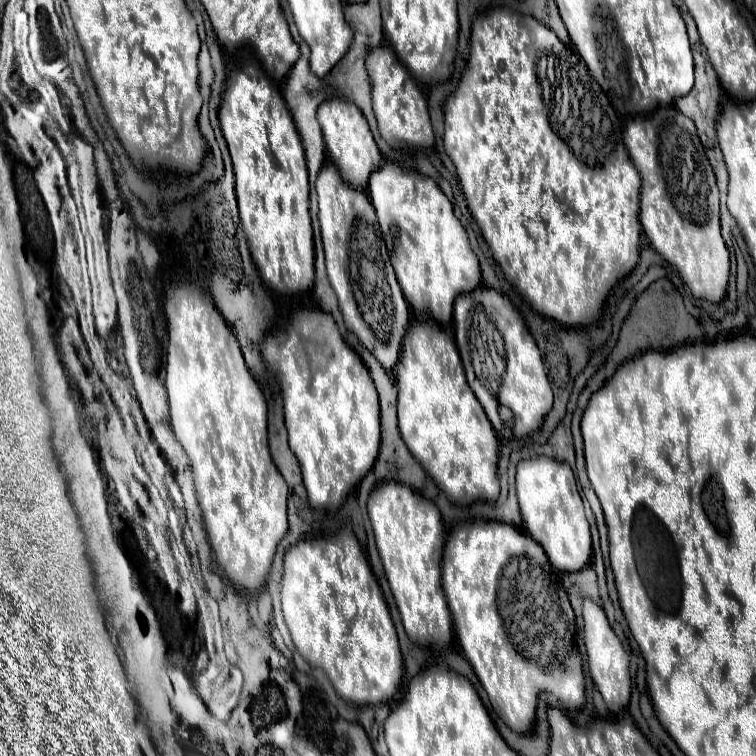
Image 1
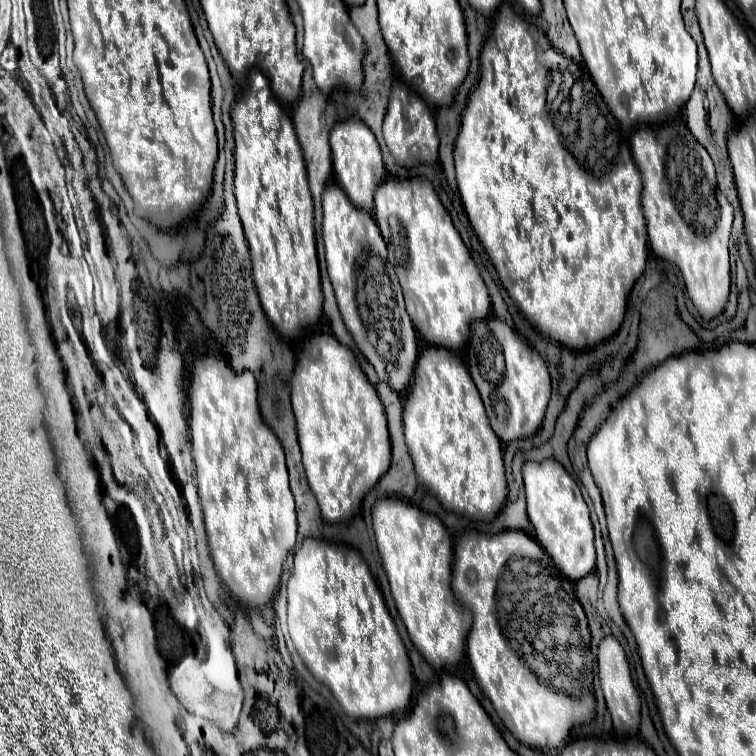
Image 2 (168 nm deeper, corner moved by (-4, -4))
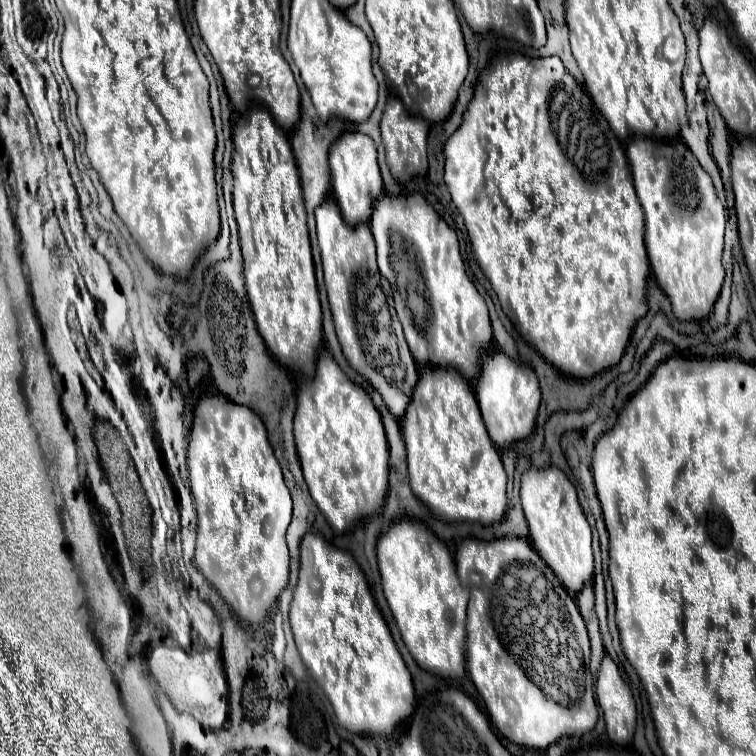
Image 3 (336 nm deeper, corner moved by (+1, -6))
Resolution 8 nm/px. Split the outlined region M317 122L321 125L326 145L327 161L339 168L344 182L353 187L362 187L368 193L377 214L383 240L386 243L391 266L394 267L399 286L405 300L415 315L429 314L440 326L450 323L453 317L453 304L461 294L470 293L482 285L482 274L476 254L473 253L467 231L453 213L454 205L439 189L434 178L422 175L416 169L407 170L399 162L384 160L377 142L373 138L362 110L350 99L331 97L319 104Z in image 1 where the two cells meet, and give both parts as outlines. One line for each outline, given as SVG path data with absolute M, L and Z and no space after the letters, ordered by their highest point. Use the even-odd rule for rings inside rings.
M340 97L328 98L318 108L317 122L323 131L327 161L339 168L344 182L366 189L371 173L379 168L383 158L362 110L350 99Z
M382 160L379 168L373 170L367 188L371 204L377 214L383 240L386 243L391 266L394 267L399 286L405 300L415 315L429 314L440 326L450 323L453 304L461 294L470 293L482 285L482 274L476 254L473 253L467 231L453 213L454 205L439 189L434 178L422 175L416 169L407 170L399 162Z

